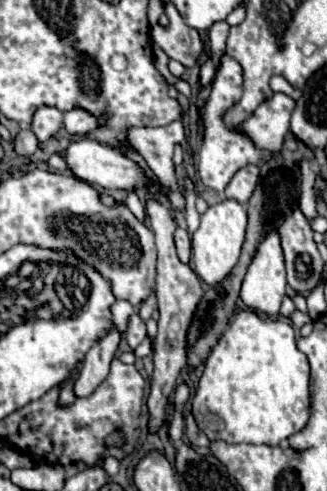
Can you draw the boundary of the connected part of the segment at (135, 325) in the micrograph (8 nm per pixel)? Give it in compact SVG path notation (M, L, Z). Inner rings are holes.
M133 314L131 318L129 318L129 326L127 326L127 334L125 334L125 338L127 338L127 344L139 344L139 342L143 342L143 338L145 338L145 322L137 316L137 314Z

